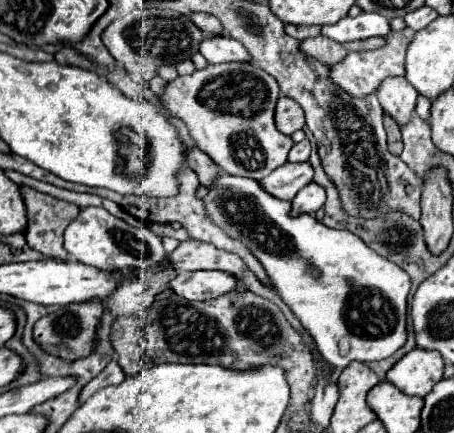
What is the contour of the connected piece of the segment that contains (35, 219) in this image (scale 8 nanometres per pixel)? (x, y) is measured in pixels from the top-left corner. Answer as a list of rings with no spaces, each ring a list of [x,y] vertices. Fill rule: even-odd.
[[[20,186],[20,192],[22,192],[24,204],[28,208],[28,228],[24,232],[28,246],[32,250],[48,256],[48,258],[62,260],[62,262],[68,260],[68,252],[62,246],[62,234],[64,234],[68,222],[72,222],[76,218],[76,214],[80,212],[80,206],[70,204],[70,202],[60,200],[60,198],[54,198],[54,196],[48,196],[48,194],[42,194],[30,186]]]

